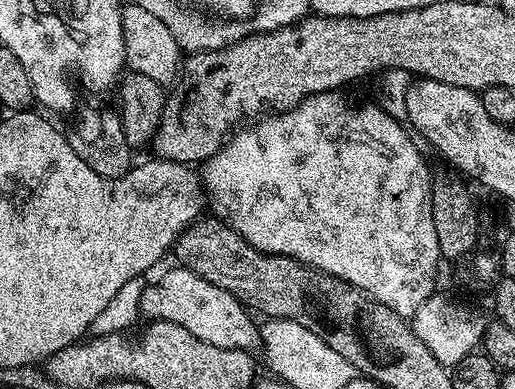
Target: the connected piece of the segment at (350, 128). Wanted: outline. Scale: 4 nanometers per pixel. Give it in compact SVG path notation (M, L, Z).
M340 90L324 91L318 95L309 95L297 107L293 107L289 111L279 111L276 113L266 114L264 117L258 118L256 121L250 122L248 125L242 126L240 129L234 130L233 134L226 139L225 144L209 159L205 160L203 166L200 168L199 174L201 176L201 184L205 187L207 196L207 207L216 218L224 219L225 223L231 229L235 229L235 233L239 233L239 237L243 237L251 245L255 245L255 249L266 251L272 255L290 255L292 259L298 259L301 263L308 263L310 267L319 269L323 273L331 273L335 277L339 277L343 281L347 281L351 285L355 285L360 291L365 292L369 298L374 299L377 303L382 303L390 307L395 313L404 317L412 317L419 305L423 305L423 301L427 301L429 296L434 294L437 283L437 266L443 263L441 258L441 250L439 249L439 237L435 233L435 221L433 220L433 196L431 194L431 174L429 175L429 167L425 164L425 159L421 156L421 151L417 148L418 140L407 130L406 124L400 118L396 119L384 106L376 107L373 103L365 103L362 107L352 107L347 100L344 99Z

